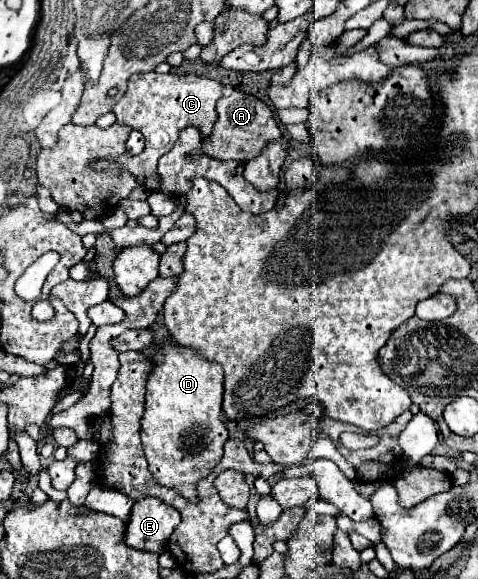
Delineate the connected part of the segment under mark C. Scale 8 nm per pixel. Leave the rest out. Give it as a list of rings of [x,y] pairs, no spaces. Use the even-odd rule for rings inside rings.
[[[145,73],[135,75],[129,81],[125,97],[115,105],[113,113],[117,115],[119,123],[125,123],[133,129],[139,129],[145,135],[145,147],[139,155],[123,153],[118,158],[97,159],[93,167],[97,171],[109,171],[110,167],[117,166],[121,171],[129,171],[141,187],[147,191],[161,191],[161,175],[157,173],[159,157],[171,149],[171,143],[179,137],[183,127],[197,127],[205,139],[211,137],[211,129],[217,121],[215,103],[223,97],[223,83],[199,77],[199,75],[161,75],[161,73]]]

